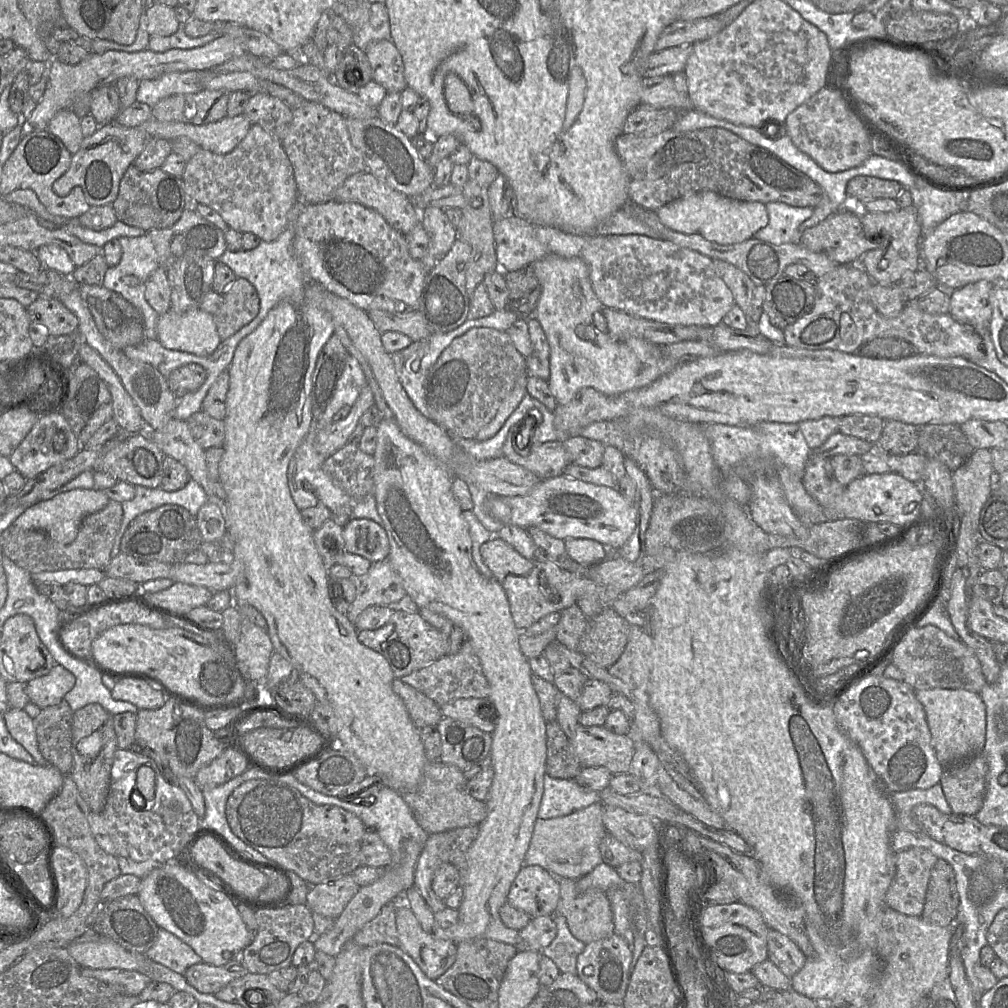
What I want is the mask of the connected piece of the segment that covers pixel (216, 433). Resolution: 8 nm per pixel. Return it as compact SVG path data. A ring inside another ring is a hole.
M200 410L186 421L193 438L202 448L207 450L210 447L222 446L225 438L223 420L215 419Z

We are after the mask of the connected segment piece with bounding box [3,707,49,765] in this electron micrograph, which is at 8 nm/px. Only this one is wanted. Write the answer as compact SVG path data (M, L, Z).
M9 707L4 711L3 718L11 736L28 751L34 763L48 765L38 748L33 719L26 711Z

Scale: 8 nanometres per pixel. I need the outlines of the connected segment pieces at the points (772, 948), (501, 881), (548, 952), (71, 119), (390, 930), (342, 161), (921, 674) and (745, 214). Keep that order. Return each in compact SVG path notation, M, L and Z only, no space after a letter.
M770 928L767 934L768 959L792 978L806 963L807 957L789 937Z
M383 418L377 425L377 444L373 453L374 468L373 468L373 480L374 480L374 496L376 500L378 513L383 521L383 528L385 529L390 545L390 551L387 556L389 563L394 571L401 579L402 585L407 592L407 595L413 600L416 606L421 609L428 609L435 613L438 613L452 622L456 627L461 628L467 640L471 643L476 655L478 656L483 673L488 681L490 692L487 697L492 704L492 712L495 714L495 729L492 734L492 747L490 752L491 764L494 769L494 778L492 787L488 799L486 800L487 814L485 819L479 824L479 833L468 849L465 859L465 869L460 874L459 886L463 889L462 902L458 908L459 916L458 921L448 927L440 928L434 931L434 935L440 939L449 940L456 945L461 941L472 940L476 938L486 938L503 942L510 945L516 945L518 943L519 931L508 928L504 925L500 918L500 908L507 902L508 893L510 887L516 878L518 872L523 866L523 861L526 852L529 848L531 841L535 821L538 818L538 810L540 807L541 799L544 791L544 775L546 774L546 758L547 758L547 745L546 745L546 724L540 707L539 698L532 685L531 676L532 670L530 667L529 659L527 659L520 650L519 636L521 632L515 626L513 621L507 595L503 587L495 580L484 577L477 569L473 557L472 557L472 540L469 534L468 524L463 516L463 510L461 509L458 501L455 499L452 492L452 483L454 480L454 474L451 470L433 456L431 456L422 446L412 441L403 434L399 426L392 420Z
M554 916L557 934L554 940L540 952L550 958L562 973L577 974L577 958L586 944L572 935L565 917Z
M70 109L58 112L50 121L48 130L60 139L72 155L80 149L84 140L80 118Z
M393 901L385 904L379 914L359 929L350 940L364 948L377 943L398 945L396 908Z
M308 100L300 107L292 109L292 115L292 121L285 129L281 144L294 170L298 200L301 199L307 204L332 200L346 178L366 171L361 152L351 142L346 117Z
M934 625L909 630L895 648L890 660L902 672L904 681L915 691L934 688L964 689L980 694L988 684L973 649Z
M712 191L697 192L660 207L656 214L663 225L684 234L699 235L720 245L742 243L768 224L766 206L761 202L730 199Z

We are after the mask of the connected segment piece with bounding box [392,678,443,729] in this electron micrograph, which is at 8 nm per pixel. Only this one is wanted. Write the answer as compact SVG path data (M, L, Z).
M394 679L392 688L403 700L412 721L419 729L436 726L443 717L440 706L435 701L400 679Z

